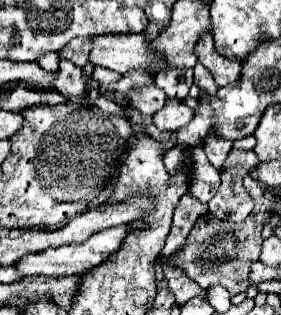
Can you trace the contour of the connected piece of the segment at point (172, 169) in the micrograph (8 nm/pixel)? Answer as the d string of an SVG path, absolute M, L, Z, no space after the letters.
M176 145L168 149L164 153L164 167L170 175L174 175L180 167L184 167L184 171L190 171L188 193L204 203L214 197L216 187L220 185L220 173L208 163L202 145L196 147Z

